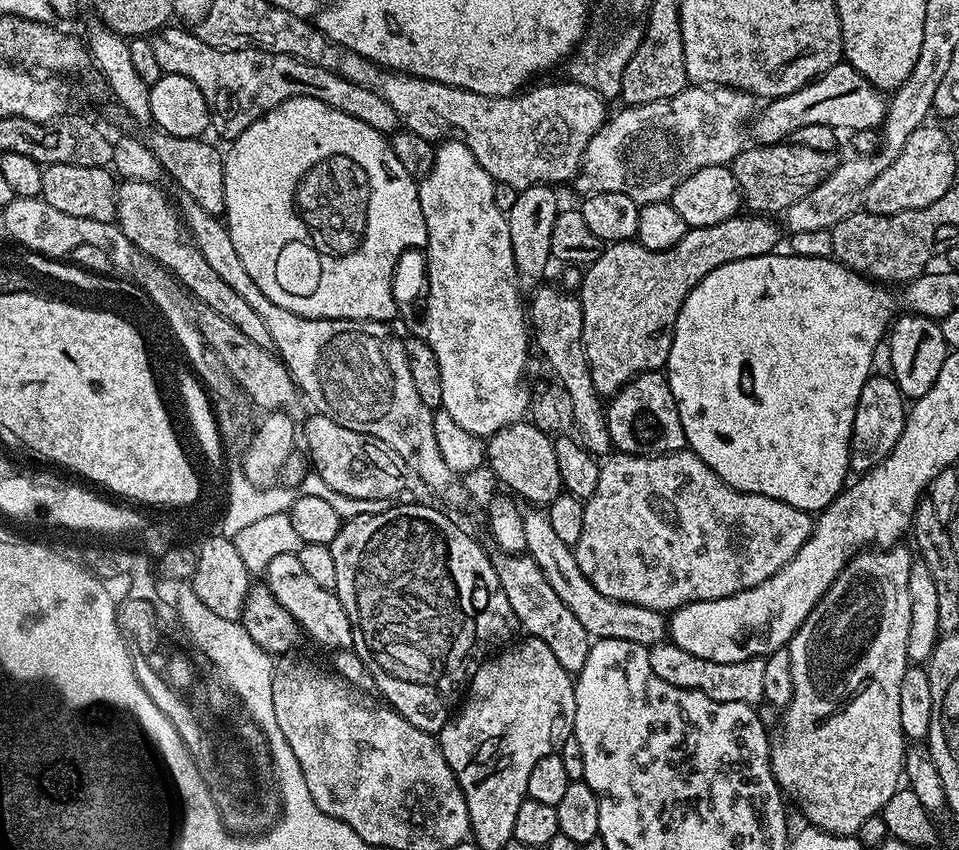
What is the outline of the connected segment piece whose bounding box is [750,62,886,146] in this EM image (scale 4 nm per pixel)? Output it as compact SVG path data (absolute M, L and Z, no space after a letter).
M847 62L835 64L826 74L806 86L794 90L794 94L767 101L765 108L755 113L750 124L750 136L757 145L778 144L787 141L802 126L830 126L837 130L845 128L848 134L868 129L876 130L884 123L886 96L874 87L854 66Z

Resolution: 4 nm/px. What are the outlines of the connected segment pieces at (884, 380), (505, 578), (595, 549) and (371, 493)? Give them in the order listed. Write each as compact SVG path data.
M869 375L862 386L862 394L858 394L858 406L854 410L854 426L852 427L852 449L848 452L848 466L853 473L869 472L878 462L882 462L894 450L894 442L904 429L906 419L906 398L900 393L891 375Z
M500 554L495 557L496 573L502 582L502 590L506 590L506 598L510 598L510 606L514 606L516 623L524 628L529 637L546 642L562 665L562 670L570 674L579 674L582 666L586 666L586 654L590 654L593 641L590 639L586 626L574 618L570 608L554 594L550 582L546 582L546 574L533 562L527 554Z
M691 450L671 452L665 456L612 454L600 464L598 486L594 486L594 494L585 503L582 538L578 538L578 542L574 545L574 551L578 570L582 570L582 574L594 586L594 590L598 590L602 594L606 594L606 598L614 598L618 602L630 602L634 606L646 606L655 612L668 614L681 608L683 604L726 598L766 582L774 574L778 574L778 570L782 570L782 566L786 566L786 562L790 562L790 558L794 558L794 554L798 554L798 550L802 550L806 538L810 538L813 523L813 517L809 513L790 506L786 502L766 498L762 494L740 492L737 488L731 488L726 481L718 478L718 474L714 474L714 470L710 470L710 466L706 466L706 462L702 462L702 458L698 458L696 453Z
M312 414L302 424L302 444L308 447L307 459L314 467L315 475L330 486L330 490L338 490L338 494L346 494L346 498L366 498L367 500L391 501L409 487L410 473L408 463L386 442L374 438L370 434L358 434L358 430L346 430L346 426L338 426L330 418Z

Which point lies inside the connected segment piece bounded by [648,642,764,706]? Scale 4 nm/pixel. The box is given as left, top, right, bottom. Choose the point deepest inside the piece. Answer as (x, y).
(724, 681)

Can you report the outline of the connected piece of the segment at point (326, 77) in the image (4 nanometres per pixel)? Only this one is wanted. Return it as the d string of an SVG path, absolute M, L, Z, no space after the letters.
M165 26L151 37L160 71L164 74L182 74L182 78L190 78L190 82L194 82L194 86L198 86L198 90L202 90L202 98L206 98L208 103L211 131L213 133L216 131L225 142L238 139L247 128L254 126L254 122L258 122L270 110L274 110L279 104L290 98L299 96L318 98L318 102L326 102L326 106L334 106L334 110L342 110L346 114L366 122L366 126L374 126L374 130L379 132L391 134L397 131L398 119L390 102L386 102L386 98L374 94L374 90L366 90L366 86L354 86L354 82L346 82L346 78L342 78L330 70L324 70L322 66L314 66L310 62L302 62L298 58L286 54L263 52L257 48L223 52L214 46L206 46L206 42L199 40L191 31L183 32L180 28L172 27Z

